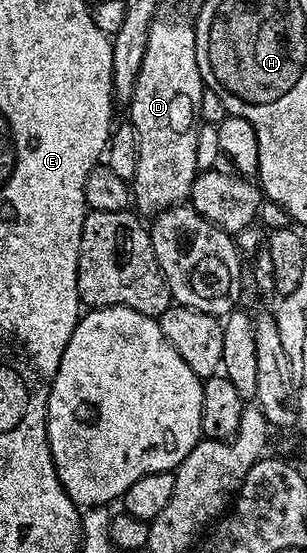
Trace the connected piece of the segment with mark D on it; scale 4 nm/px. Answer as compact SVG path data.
M173 16L154 19L149 28L143 50L143 60L135 78L133 93L127 102L128 123L133 125L137 139L137 165L131 181L131 200L142 217L152 218L157 213L173 208L188 197L193 180L197 176L196 140L199 124L199 106L203 81L199 74L199 62L195 54L195 27Z

